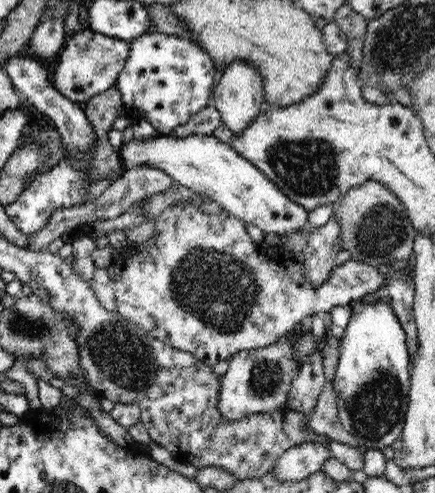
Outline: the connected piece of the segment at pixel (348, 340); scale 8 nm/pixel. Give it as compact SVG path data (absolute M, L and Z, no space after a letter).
M385 300L372 304L354 302L351 304L352 316L339 338L339 362L333 387L338 397L338 418L348 434L364 444L368 449L381 450L398 440L402 434L406 406L409 398L410 366L408 336L398 320L393 306Z

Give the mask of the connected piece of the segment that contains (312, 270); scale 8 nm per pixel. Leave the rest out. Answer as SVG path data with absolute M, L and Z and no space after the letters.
M335 209L331 217L318 229L307 233L308 247L303 263L303 280L312 291L317 291L329 280L335 268L334 260L339 253L340 227L335 222Z

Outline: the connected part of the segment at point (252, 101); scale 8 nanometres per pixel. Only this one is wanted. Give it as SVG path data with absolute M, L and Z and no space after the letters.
M234 60L228 70L222 72L222 76L217 78L215 87L212 90L210 104L213 104L220 115L222 115L222 125L228 127L232 136L238 138L244 134L246 127L252 124L254 118L260 112L263 102L263 86L259 74L255 72L254 66L243 64L241 60Z

